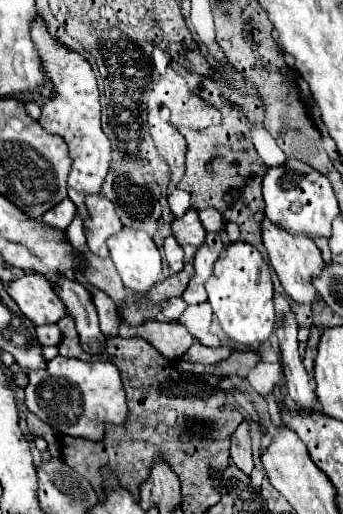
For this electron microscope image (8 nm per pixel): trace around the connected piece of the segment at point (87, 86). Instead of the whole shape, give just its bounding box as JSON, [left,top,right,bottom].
[33,24,111,220]

